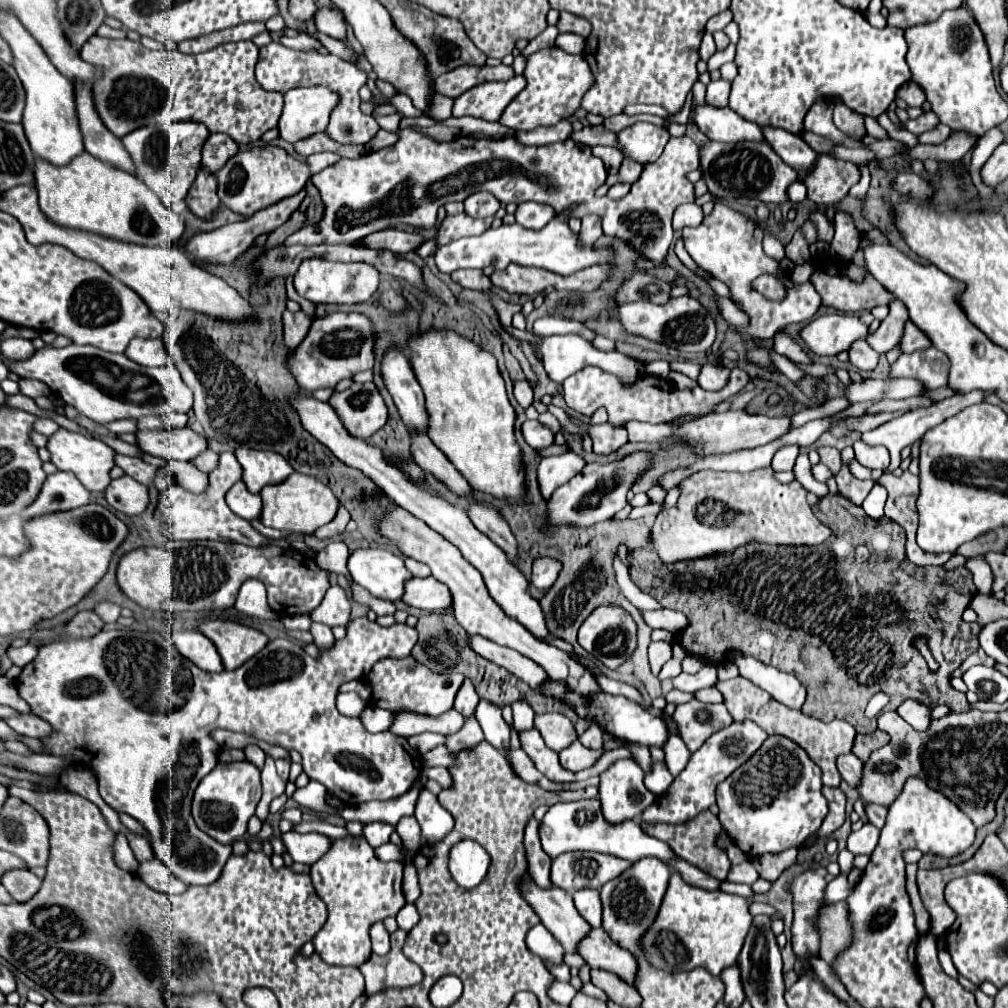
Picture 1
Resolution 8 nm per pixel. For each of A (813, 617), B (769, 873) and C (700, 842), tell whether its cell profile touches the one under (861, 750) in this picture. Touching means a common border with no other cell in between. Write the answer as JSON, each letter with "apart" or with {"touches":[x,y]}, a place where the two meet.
{"A":{"touches":[865,733]},"B":"apart","C":"apart"}

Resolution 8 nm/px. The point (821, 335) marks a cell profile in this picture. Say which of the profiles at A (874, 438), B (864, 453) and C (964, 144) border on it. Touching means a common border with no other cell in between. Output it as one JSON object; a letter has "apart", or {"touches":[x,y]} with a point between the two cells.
{"A":"apart","B":"apart","C":"apart"}

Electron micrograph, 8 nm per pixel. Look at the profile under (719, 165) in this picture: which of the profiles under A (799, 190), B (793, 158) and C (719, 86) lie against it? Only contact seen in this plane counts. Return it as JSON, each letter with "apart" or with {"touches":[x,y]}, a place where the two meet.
{"A":{"touches":[787,189]},"B":{"touches":[781,157]},"C":"apart"}

